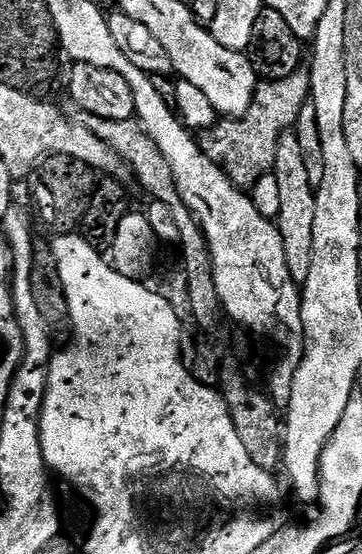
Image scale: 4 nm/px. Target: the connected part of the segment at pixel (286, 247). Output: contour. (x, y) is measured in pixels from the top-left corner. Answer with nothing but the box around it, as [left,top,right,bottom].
[272,130,317,286]

